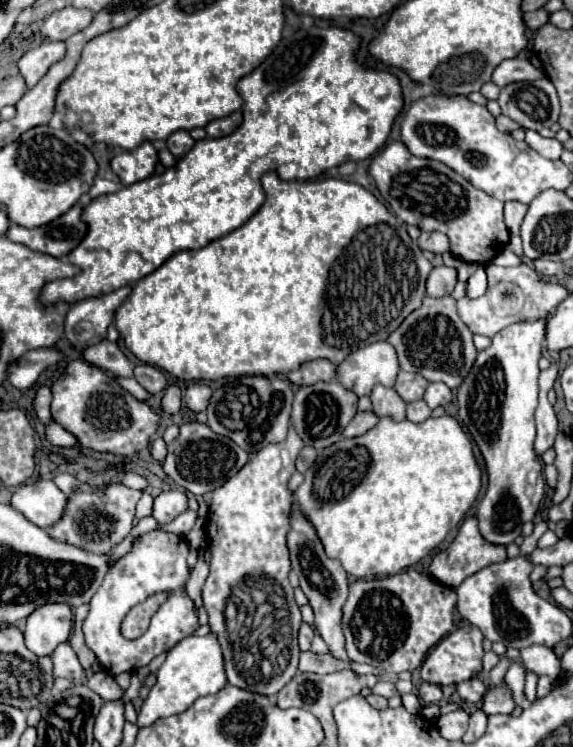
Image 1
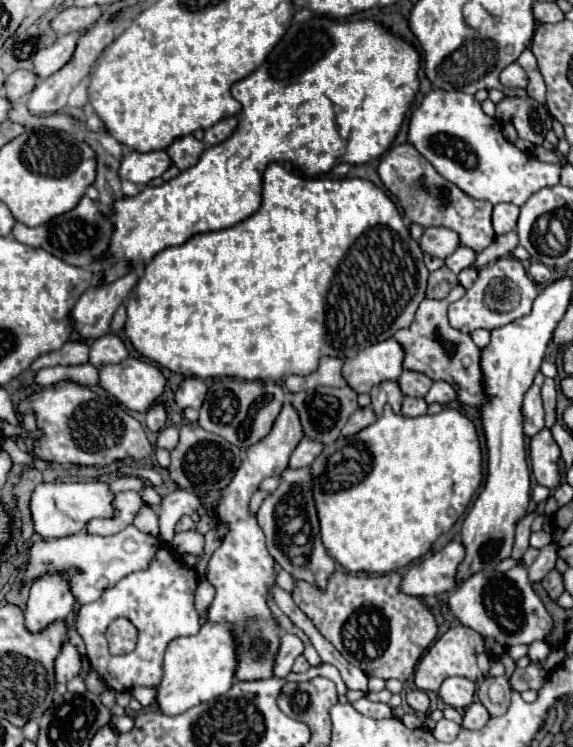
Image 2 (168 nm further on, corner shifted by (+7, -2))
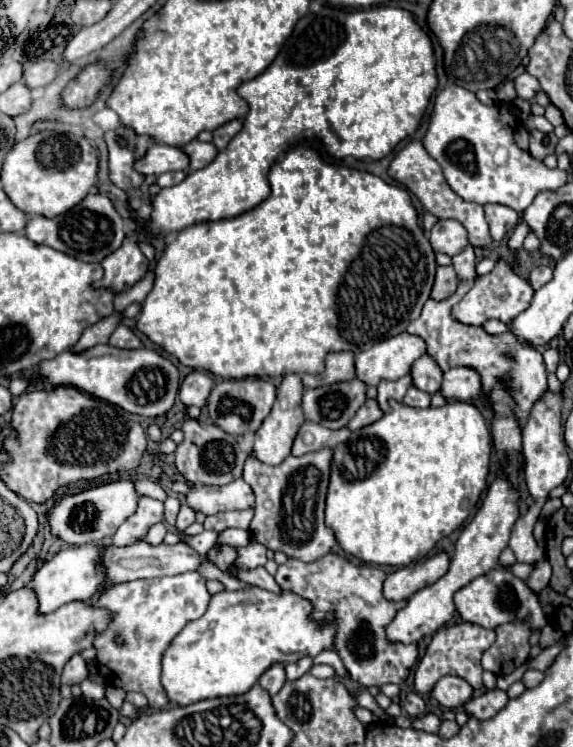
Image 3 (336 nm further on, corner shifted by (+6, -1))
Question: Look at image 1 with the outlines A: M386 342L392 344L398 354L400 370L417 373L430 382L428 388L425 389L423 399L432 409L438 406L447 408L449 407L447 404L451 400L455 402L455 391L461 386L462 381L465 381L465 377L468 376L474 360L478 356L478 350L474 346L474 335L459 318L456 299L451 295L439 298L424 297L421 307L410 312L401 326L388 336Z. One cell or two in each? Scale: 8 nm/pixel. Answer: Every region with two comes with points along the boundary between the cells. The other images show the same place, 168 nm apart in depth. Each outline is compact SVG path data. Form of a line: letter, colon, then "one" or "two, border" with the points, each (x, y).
A: two, border (430, 383), (432, 381), (442, 381), (454, 392)

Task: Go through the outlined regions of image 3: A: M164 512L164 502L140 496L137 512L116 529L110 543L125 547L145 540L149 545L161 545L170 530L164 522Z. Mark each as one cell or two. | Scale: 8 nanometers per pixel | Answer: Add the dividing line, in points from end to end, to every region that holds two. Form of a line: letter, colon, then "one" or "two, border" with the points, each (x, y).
A: two, border (163, 522), (153, 524), (146, 532), (145, 539)

